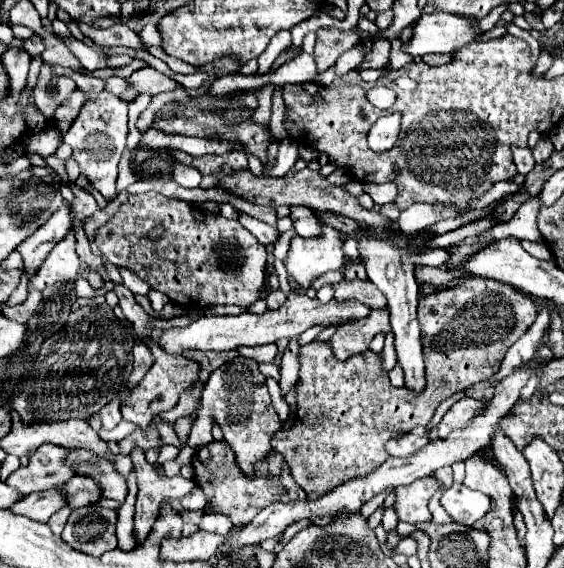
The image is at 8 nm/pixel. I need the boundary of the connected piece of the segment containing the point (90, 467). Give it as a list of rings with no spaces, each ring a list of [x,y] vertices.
[[[66,449],[66,451],[68,451],[66,465],[72,465],[74,475],[94,479],[102,489],[102,497],[124,501],[128,493],[126,479],[116,471],[114,463],[110,463],[104,457],[98,457],[88,449]]]

